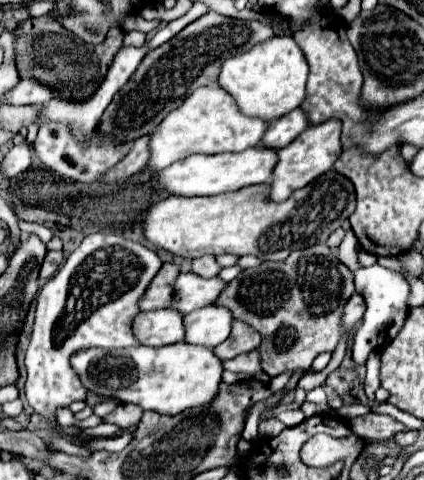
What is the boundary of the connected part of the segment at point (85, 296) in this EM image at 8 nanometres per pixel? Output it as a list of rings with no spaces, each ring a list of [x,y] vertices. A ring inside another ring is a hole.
[[[89,234],[83,238],[79,248],[69,254],[65,264],[59,268],[57,274],[41,288],[37,298],[37,310],[35,310],[35,326],[31,334],[31,342],[25,354],[25,366],[27,366],[27,378],[25,381],[25,396],[29,406],[43,416],[47,422],[53,422],[55,410],[69,406],[75,400],[85,400],[89,390],[81,386],[81,380],[77,378],[75,370],[69,366],[69,358],[87,348],[129,348],[139,346],[137,338],[133,336],[133,318],[137,312],[141,312],[139,302],[141,294],[149,288],[149,282],[157,276],[157,270],[161,270],[163,262],[159,256],[145,248],[143,244],[137,244],[133,240],[127,240],[117,234]]]

